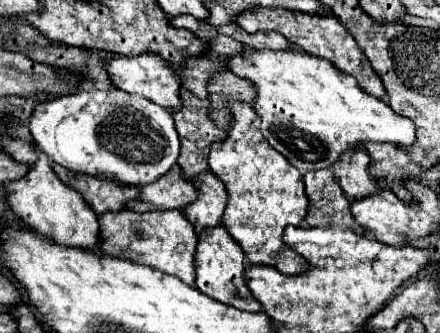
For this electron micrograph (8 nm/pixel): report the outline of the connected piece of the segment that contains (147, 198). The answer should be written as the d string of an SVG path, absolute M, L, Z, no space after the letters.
M173 165L173 169L165 177L145 185L139 197L131 201L127 207L133 211L185 209L197 197L199 197L199 191L195 189L195 185L183 177L179 165Z

